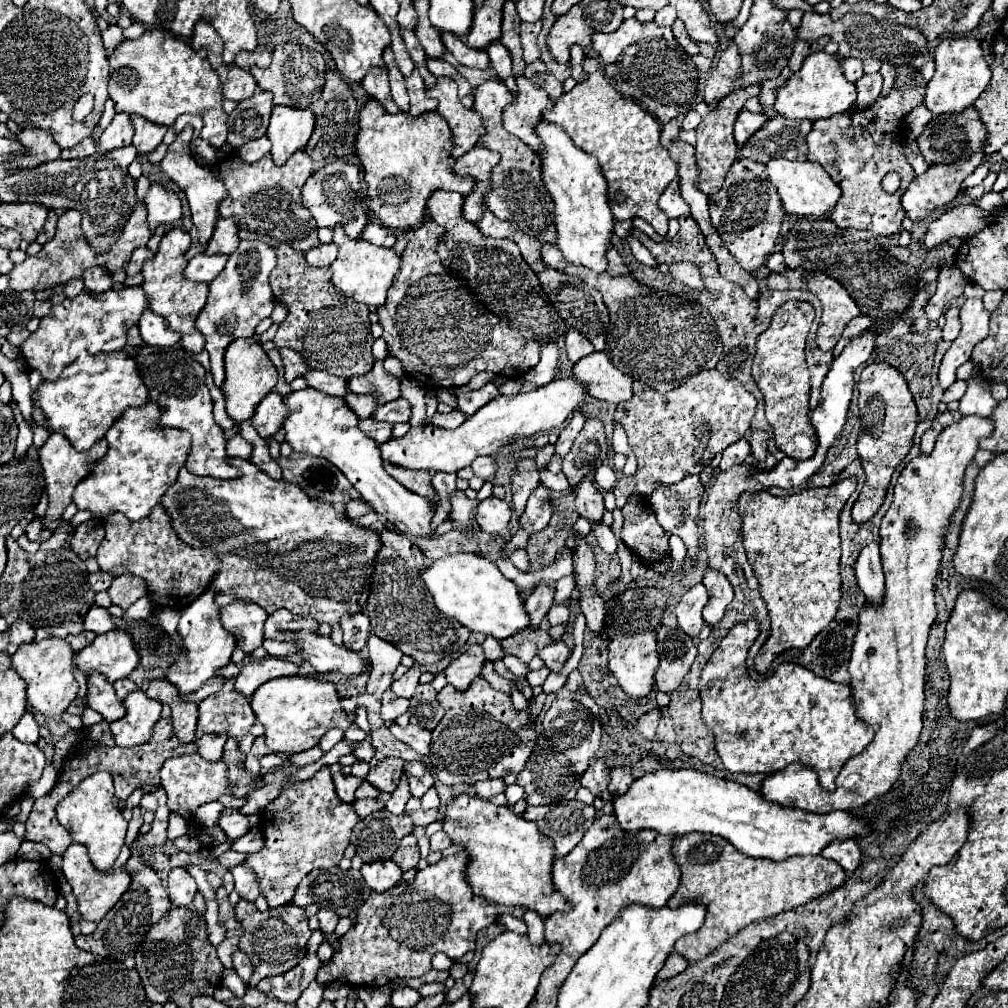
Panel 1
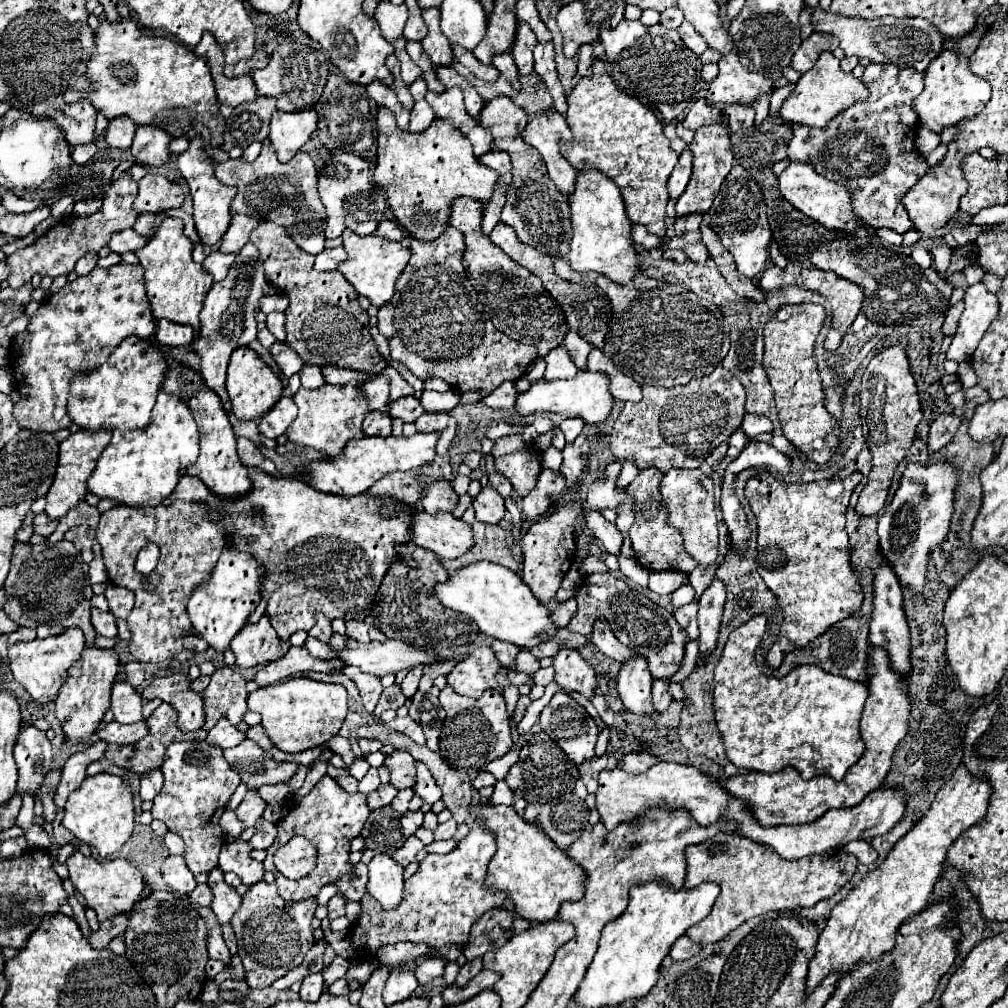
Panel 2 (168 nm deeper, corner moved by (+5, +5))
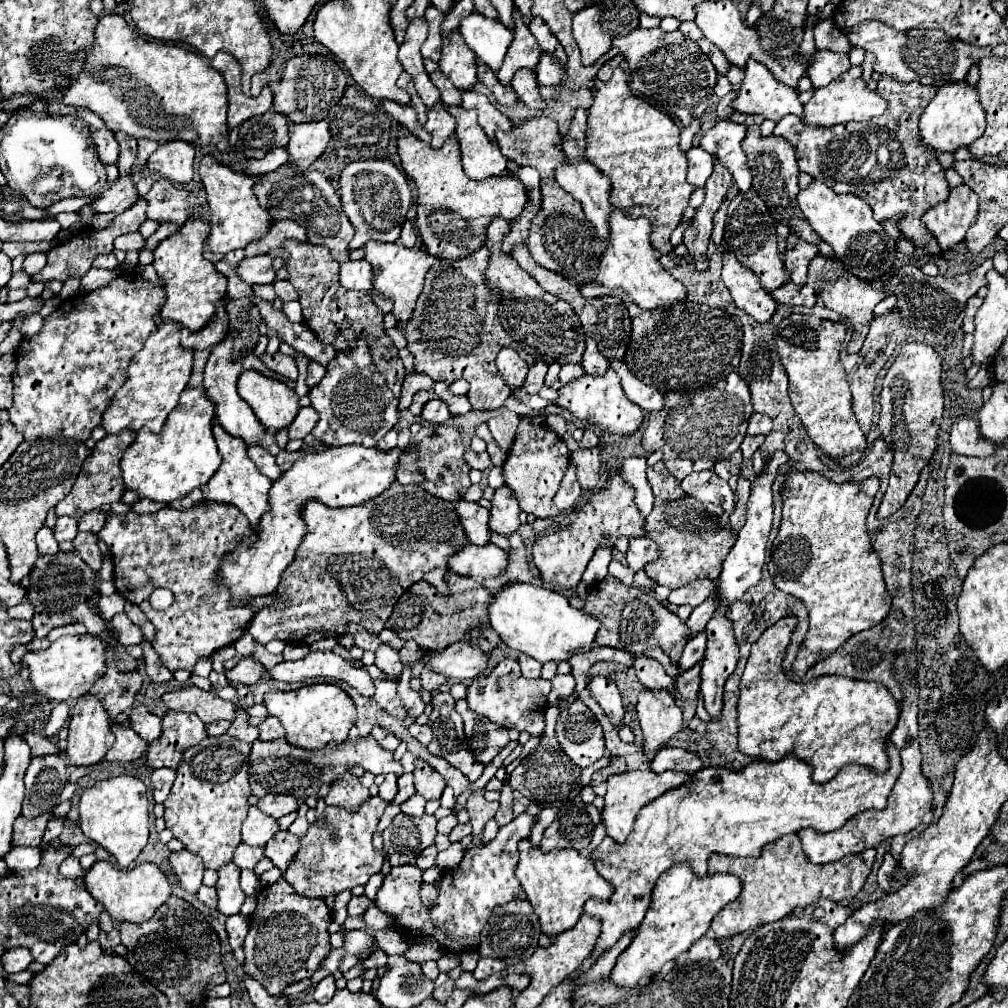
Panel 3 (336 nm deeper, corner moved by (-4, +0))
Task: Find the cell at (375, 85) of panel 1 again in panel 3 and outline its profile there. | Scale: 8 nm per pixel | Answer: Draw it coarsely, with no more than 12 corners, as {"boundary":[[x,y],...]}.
{"boundary":[[384,101],[384,109],[412,135],[430,143],[430,135],[420,131],[416,111],[410,105]]}

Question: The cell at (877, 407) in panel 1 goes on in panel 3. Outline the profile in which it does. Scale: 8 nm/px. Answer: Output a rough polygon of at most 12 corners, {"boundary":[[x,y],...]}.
{"boundary":[[908,343],[880,389],[894,453],[880,517],[900,509],[936,447],[940,357]]}

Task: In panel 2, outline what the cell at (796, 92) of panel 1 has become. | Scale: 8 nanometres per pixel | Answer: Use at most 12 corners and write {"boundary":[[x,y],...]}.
{"boundary":[[831,52],[801,76],[779,112],[821,128],[869,98]]}

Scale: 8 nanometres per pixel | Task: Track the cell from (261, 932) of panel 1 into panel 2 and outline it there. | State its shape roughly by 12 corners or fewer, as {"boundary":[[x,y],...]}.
{"boundary":[[257,882],[231,918],[249,988],[267,988],[315,944],[315,898]]}

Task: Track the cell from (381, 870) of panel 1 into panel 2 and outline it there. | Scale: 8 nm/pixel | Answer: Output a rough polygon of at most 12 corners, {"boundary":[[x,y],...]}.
{"boundary":[[389,854],[369,862],[367,892],[395,908],[403,894],[403,866]]}

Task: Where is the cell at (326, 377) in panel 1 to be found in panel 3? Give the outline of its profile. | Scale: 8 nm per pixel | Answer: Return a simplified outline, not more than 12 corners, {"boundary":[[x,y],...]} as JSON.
{"boundary":[[308,365],[308,389],[312,389],[326,375],[322,365]]}

